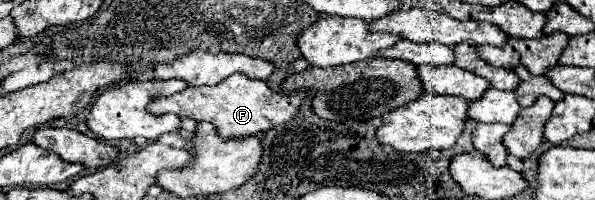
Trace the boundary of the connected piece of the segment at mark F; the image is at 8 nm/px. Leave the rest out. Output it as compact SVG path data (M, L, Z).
M232 74L224 82L216 86L188 86L186 90L152 100L146 110L152 114L166 114L172 112L180 118L192 118L196 122L206 120L216 126L218 136L222 138L238 138L238 136L256 136L258 132L266 132L266 128L274 128L294 112L298 112L298 104L302 102L306 94L304 92L292 92L292 94L278 94L268 88L264 80L252 80L246 74Z

